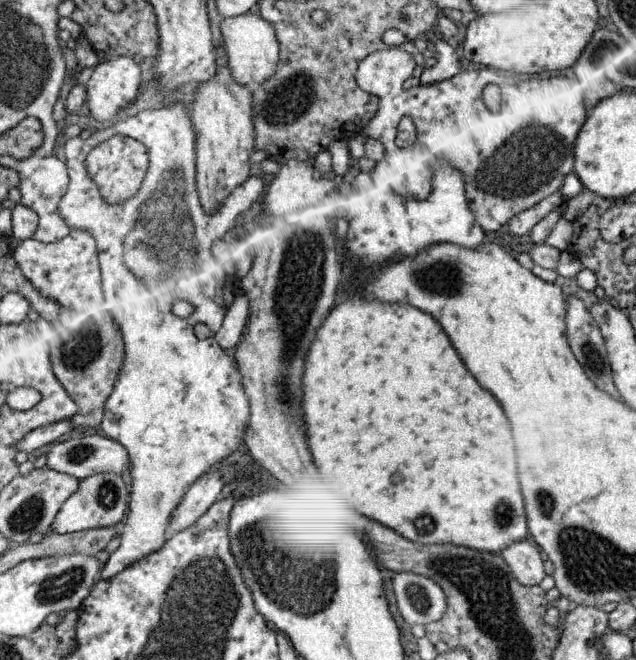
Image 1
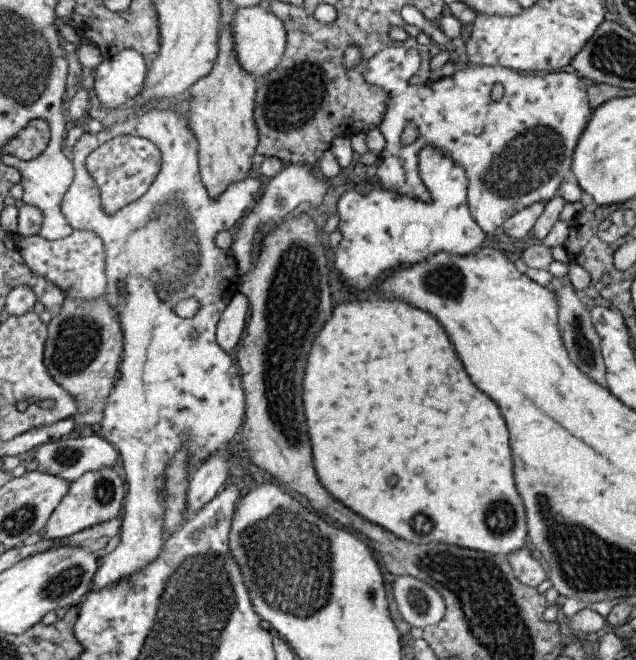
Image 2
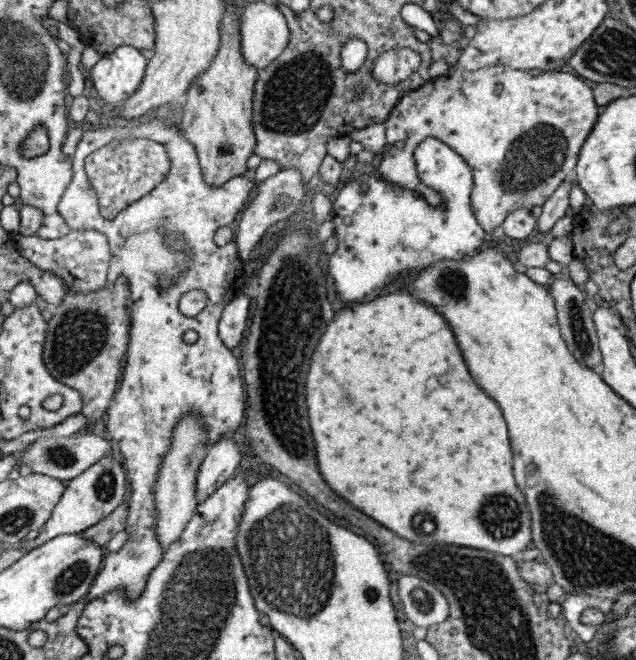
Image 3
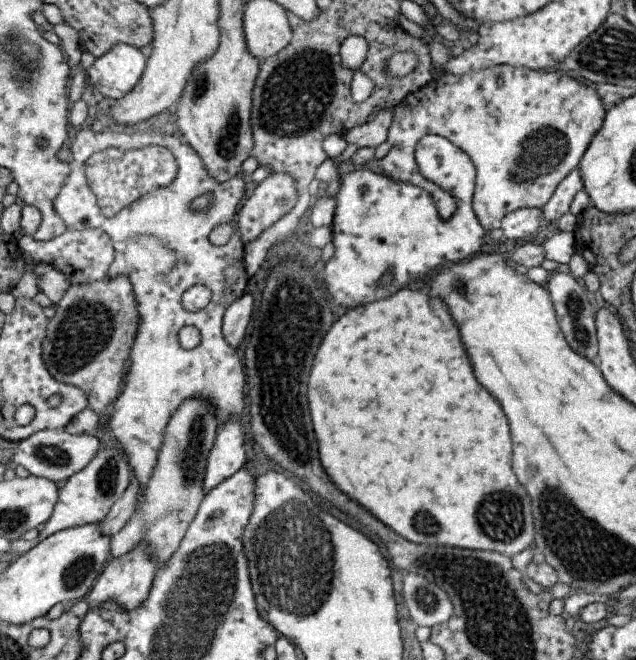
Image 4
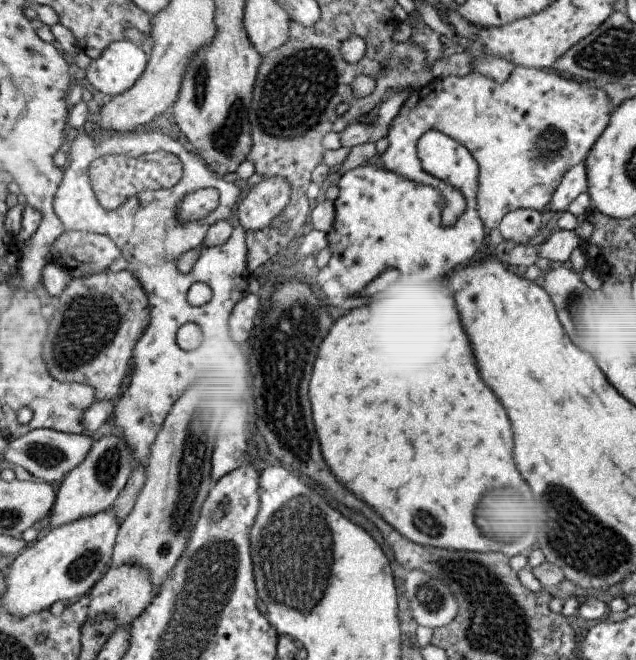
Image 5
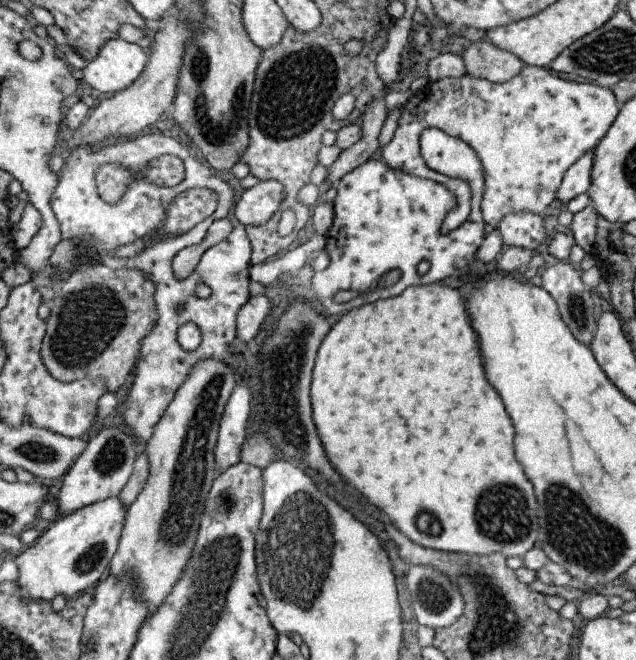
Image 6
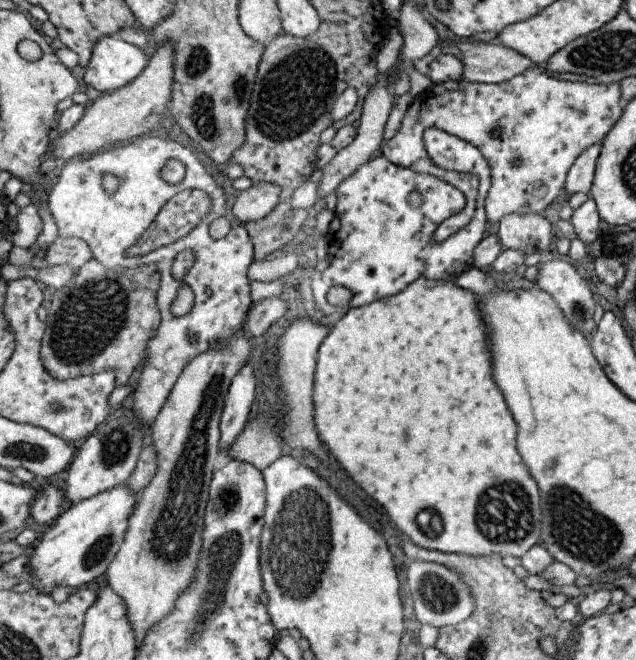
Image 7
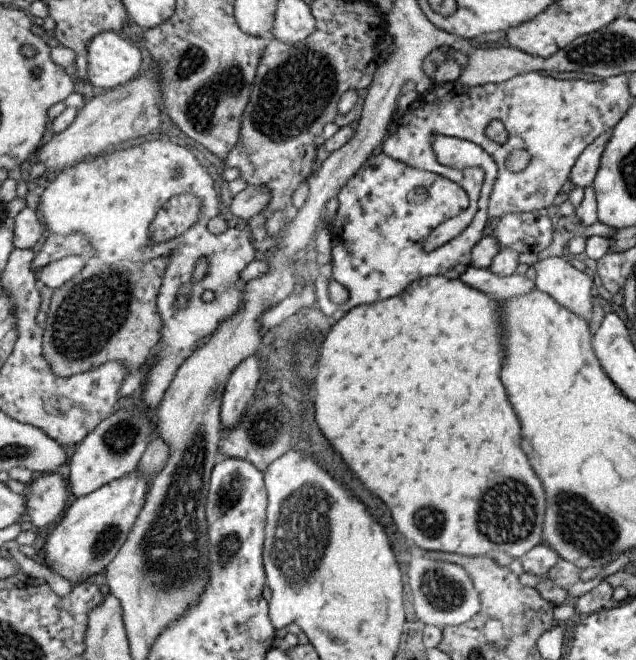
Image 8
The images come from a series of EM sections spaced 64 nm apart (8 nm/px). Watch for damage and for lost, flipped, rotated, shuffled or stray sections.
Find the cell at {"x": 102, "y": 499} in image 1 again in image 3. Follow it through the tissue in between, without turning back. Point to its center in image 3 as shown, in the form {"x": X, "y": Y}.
{"x": 99, "y": 490}

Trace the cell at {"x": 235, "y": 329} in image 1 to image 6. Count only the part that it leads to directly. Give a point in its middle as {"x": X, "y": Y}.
{"x": 256, "y": 309}

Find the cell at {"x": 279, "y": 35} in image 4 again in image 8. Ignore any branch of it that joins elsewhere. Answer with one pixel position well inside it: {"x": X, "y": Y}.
{"x": 254, "y": 7}

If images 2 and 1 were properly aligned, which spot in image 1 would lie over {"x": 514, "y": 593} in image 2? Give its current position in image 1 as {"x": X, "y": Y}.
{"x": 519, "y": 591}

